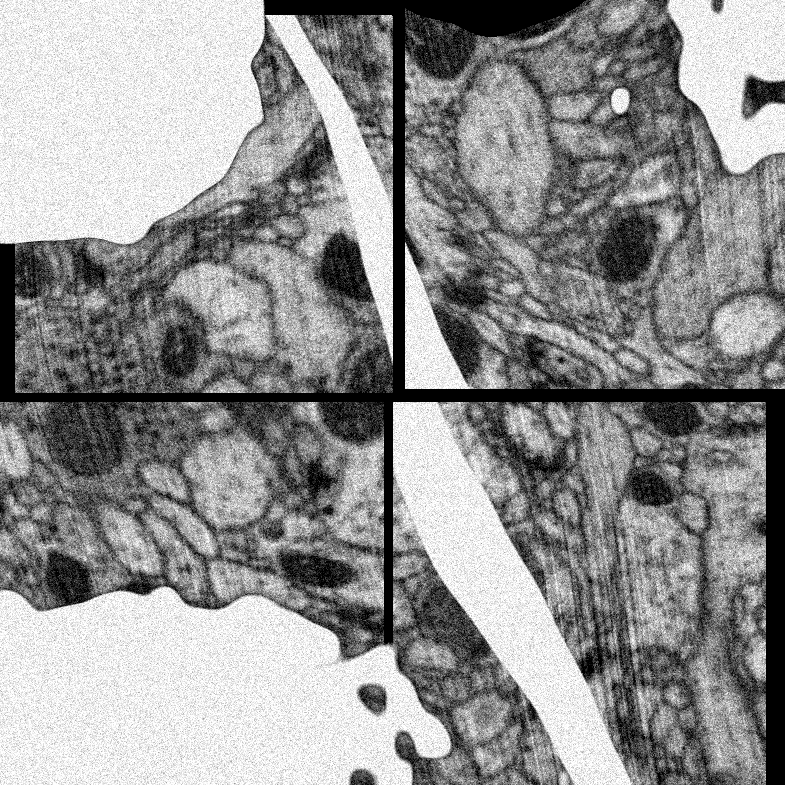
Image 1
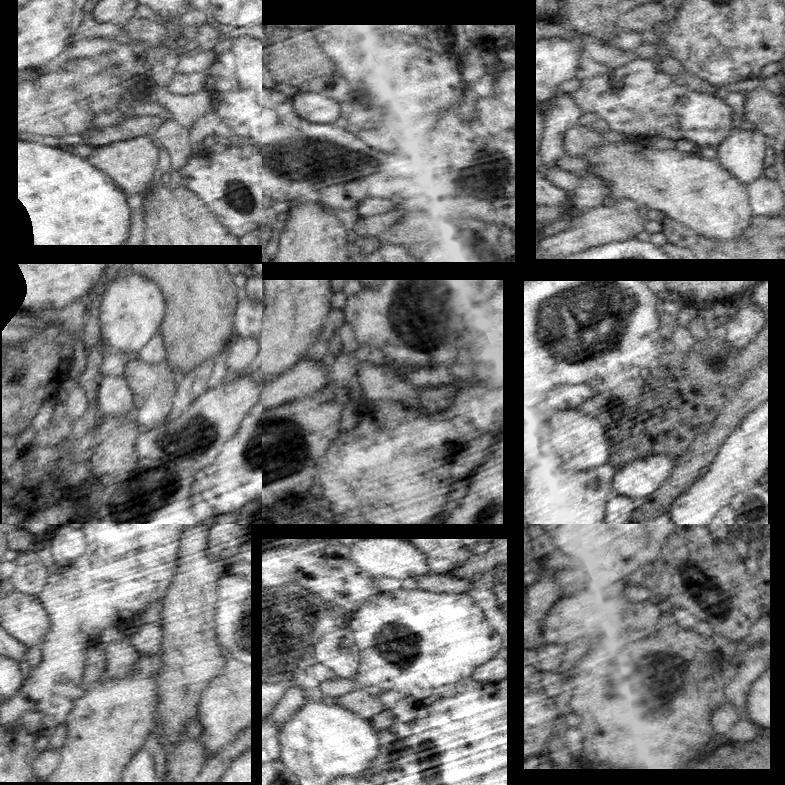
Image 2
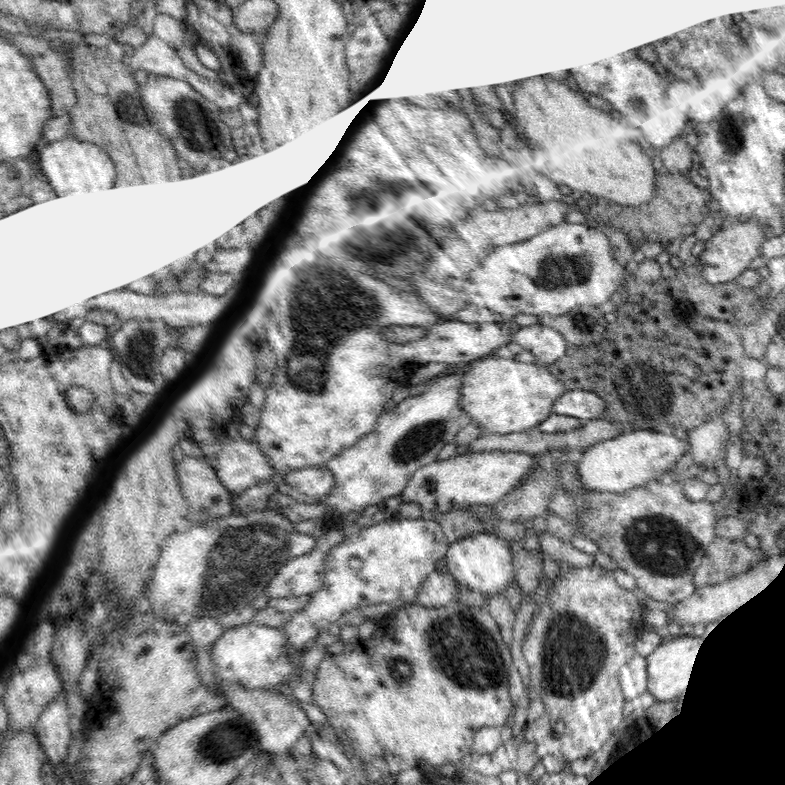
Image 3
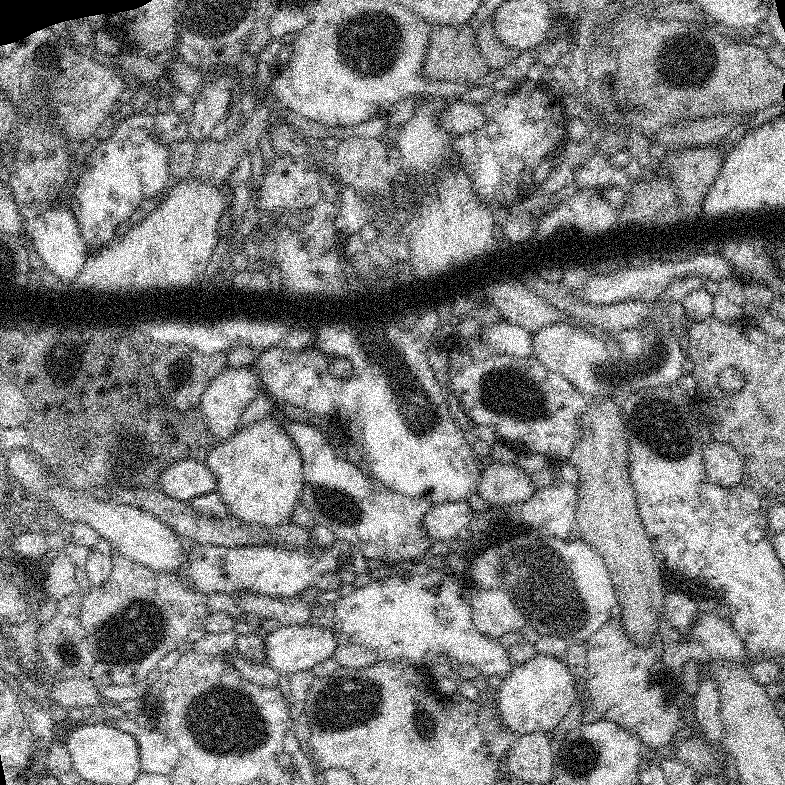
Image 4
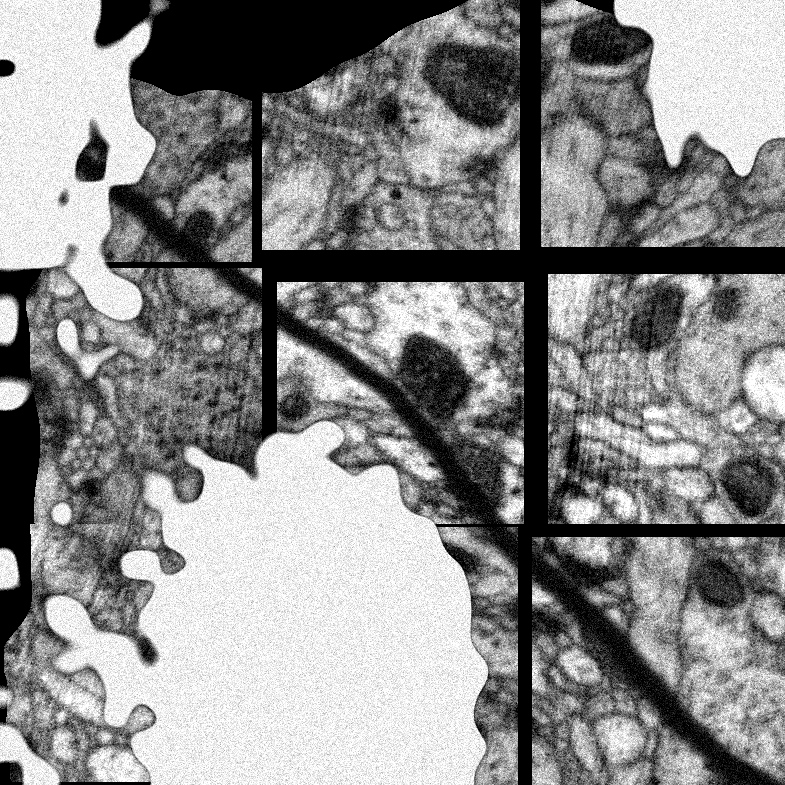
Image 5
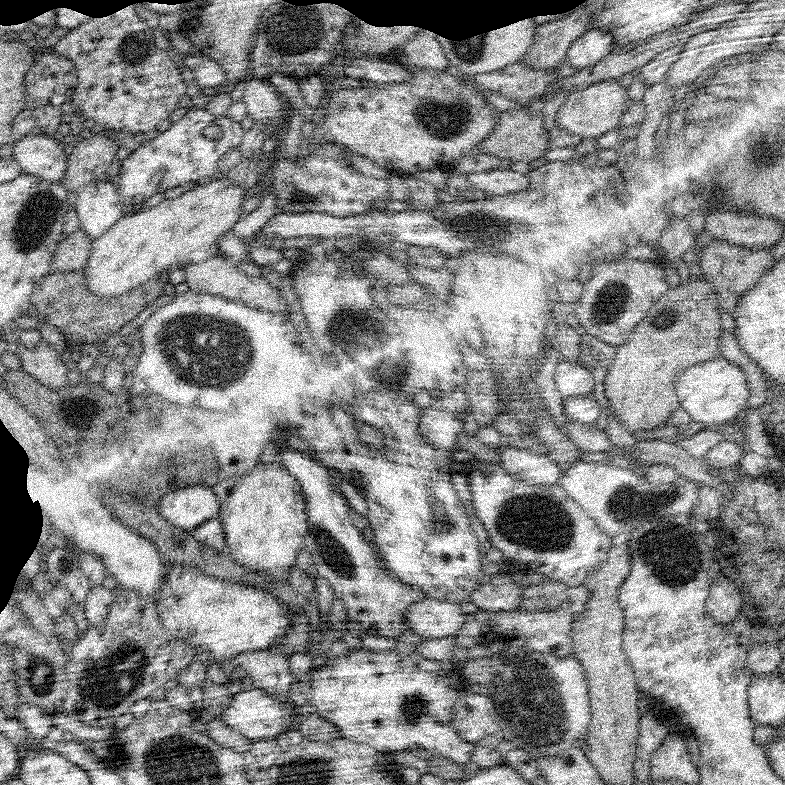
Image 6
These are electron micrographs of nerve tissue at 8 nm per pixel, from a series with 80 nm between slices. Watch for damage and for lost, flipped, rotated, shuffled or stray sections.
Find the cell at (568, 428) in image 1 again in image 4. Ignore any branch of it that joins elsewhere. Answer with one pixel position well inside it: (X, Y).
(514, 341)

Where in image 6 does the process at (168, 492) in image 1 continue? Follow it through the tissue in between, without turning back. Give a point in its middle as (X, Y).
(187, 508)

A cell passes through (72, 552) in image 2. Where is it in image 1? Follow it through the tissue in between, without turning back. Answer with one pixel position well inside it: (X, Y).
(693, 514)

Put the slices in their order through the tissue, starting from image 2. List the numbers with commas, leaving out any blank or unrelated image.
2, 6, 4, 3, 5, 1

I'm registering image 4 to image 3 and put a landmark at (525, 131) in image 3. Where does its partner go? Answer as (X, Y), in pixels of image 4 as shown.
(228, 226)

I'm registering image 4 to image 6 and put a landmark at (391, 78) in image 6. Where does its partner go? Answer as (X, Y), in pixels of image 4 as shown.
(318, 20)

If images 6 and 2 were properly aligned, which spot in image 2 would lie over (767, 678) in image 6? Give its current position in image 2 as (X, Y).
(21, 598)

